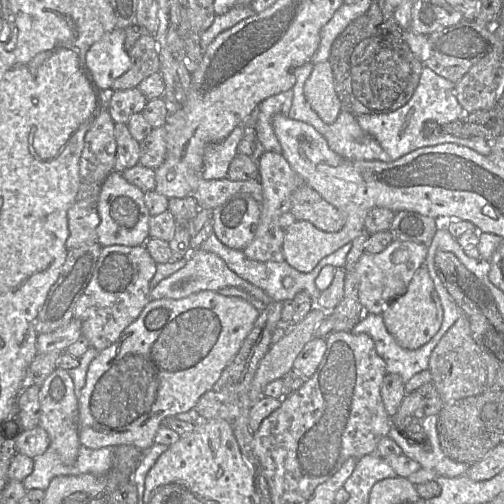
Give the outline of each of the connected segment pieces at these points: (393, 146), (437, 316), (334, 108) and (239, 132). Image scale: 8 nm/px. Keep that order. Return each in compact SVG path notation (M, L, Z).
M424 66L419 84L404 106L389 113L355 115L356 120L365 132L377 140L392 160L418 148L443 143L466 146L481 155L490 156L493 142L477 136L468 138L456 136L457 127L462 127L464 109L459 104L454 89L455 83Z
M426 265L417 269L406 293L389 303L381 315L388 332L402 348L417 349L438 332L443 321L443 308Z
M329 60L313 64L304 84L304 93L312 109L327 124L334 123L342 110L334 87L334 77Z
M236 126L224 140L207 145L204 152L202 177L216 180L227 177L231 161L237 154L237 147L243 138L243 126Z

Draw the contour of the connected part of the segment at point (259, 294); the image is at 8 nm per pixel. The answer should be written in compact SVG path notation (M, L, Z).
M199 248L191 250L188 255L189 259L183 268L179 269L169 277L161 280L156 286L151 289L151 299L181 299L193 293L204 290L218 292L220 289L225 287L236 287L246 291L248 294L250 294L252 297L259 300L263 304L269 304L267 303L266 293L262 289L239 277L236 273L229 269L224 260L218 255Z

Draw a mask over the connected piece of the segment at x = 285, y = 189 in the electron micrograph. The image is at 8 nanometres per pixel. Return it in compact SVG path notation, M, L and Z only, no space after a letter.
M264 151L258 159L257 165L259 180L262 185L260 220L254 239L243 249L243 252L251 260L280 262L284 260L283 241L285 229L281 227L279 220L282 214L290 211L291 195L303 180L281 153Z

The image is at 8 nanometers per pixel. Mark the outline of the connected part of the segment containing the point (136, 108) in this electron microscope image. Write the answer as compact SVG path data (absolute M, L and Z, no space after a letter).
M138 89L109 91L107 109L115 123L127 124L130 116L141 113L148 99Z

